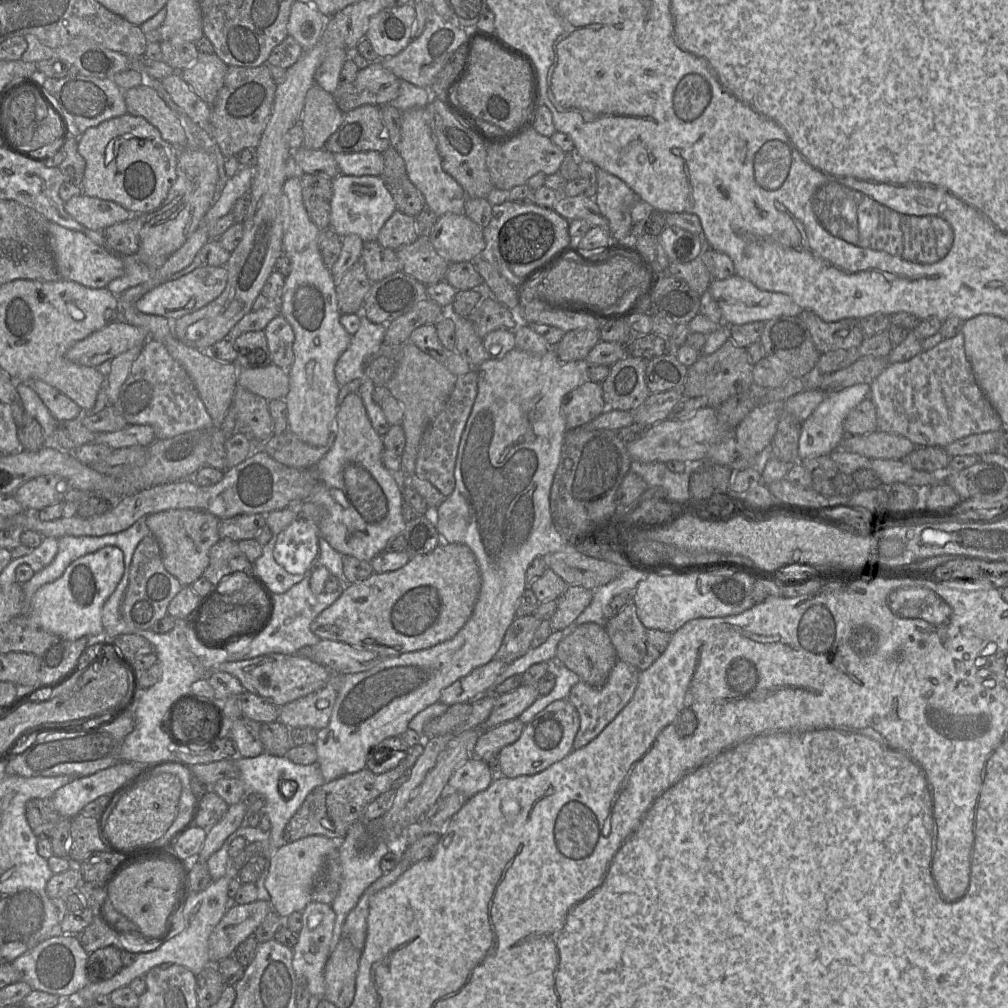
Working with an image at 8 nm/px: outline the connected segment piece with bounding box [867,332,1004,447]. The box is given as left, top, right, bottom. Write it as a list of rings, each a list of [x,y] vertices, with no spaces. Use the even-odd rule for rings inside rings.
[[[960,332],[953,338],[944,339],[934,348],[922,351],[905,362],[890,364],[870,384],[871,398],[877,414],[877,431],[896,434],[909,439],[918,447],[945,447],[973,434],[996,431],[1003,422],[976,383],[964,349],[964,337]]]

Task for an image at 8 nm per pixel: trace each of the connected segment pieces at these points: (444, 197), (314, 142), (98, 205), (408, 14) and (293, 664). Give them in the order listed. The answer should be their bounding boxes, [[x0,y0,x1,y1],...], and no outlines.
[[397,108,468,217],[301,83,344,150],[64,193,132,231],[365,4,415,60],[214,653,331,707]]

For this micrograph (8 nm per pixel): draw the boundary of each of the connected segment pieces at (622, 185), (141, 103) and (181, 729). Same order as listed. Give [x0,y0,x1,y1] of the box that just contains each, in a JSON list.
[[595,167,640,239],[123,85,187,148],[172,701,217,743]]

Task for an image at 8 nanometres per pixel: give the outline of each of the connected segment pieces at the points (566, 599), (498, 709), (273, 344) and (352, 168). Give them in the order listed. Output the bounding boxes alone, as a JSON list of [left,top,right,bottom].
[[550,585,594,631],[480,685,538,729],[264,314,294,370],[332,151,384,176]]

